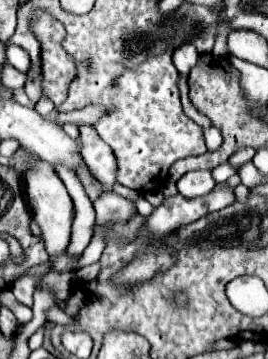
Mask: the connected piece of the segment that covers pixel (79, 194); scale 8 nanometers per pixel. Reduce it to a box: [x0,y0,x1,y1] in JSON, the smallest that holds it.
[53,164,94,260]

